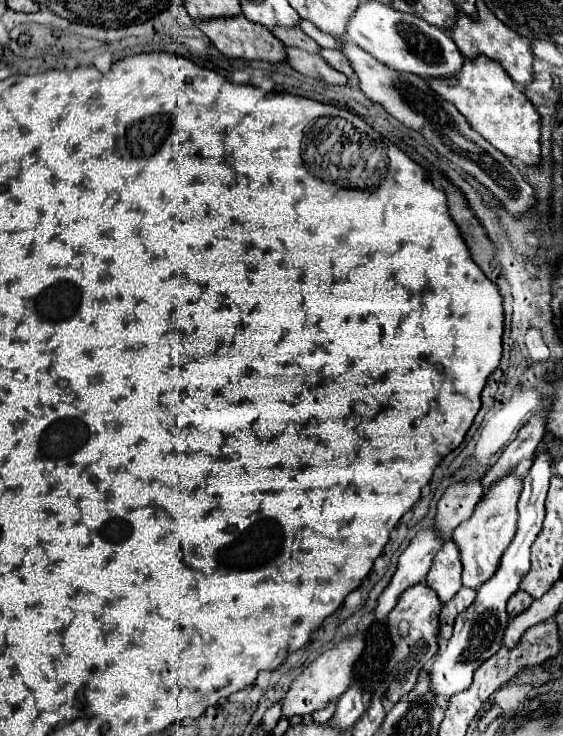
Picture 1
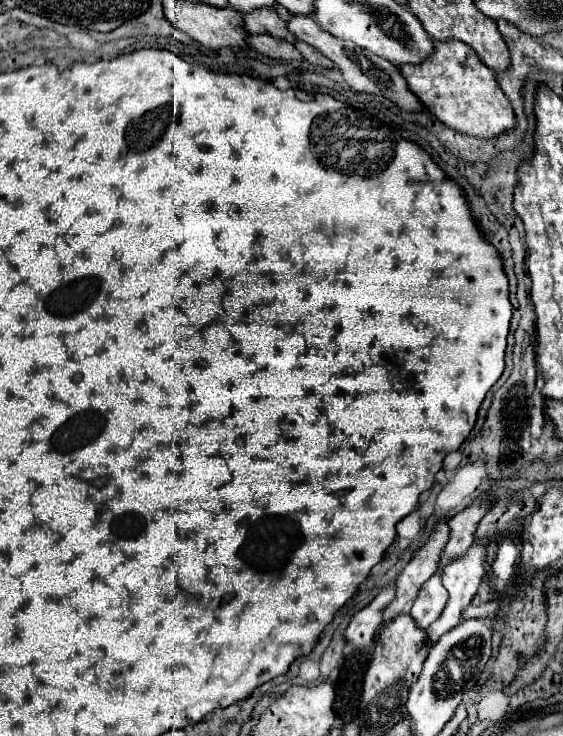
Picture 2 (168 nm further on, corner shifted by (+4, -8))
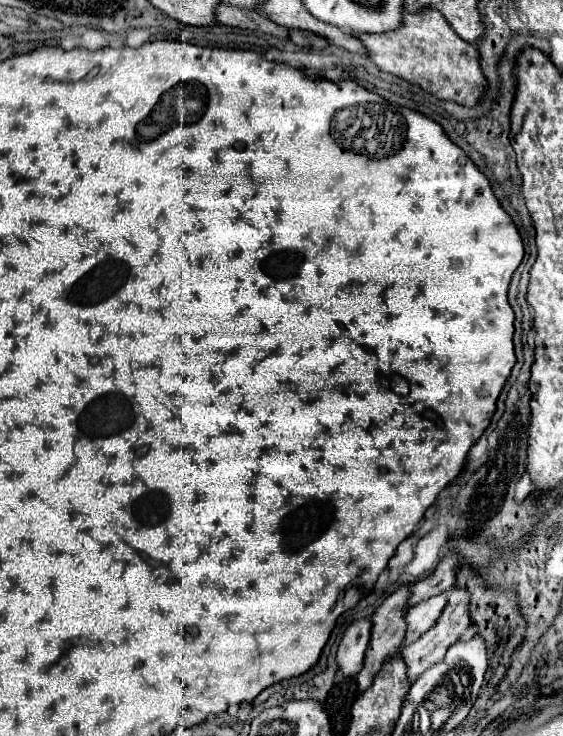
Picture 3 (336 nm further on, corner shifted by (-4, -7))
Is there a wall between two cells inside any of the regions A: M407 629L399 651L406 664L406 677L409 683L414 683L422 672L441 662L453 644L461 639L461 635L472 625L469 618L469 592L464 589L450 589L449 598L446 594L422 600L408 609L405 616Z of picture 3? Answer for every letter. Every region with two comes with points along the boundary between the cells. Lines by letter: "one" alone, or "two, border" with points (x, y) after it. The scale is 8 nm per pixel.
A: two, border (448, 598), (434, 623), (417, 639), (402, 647)

